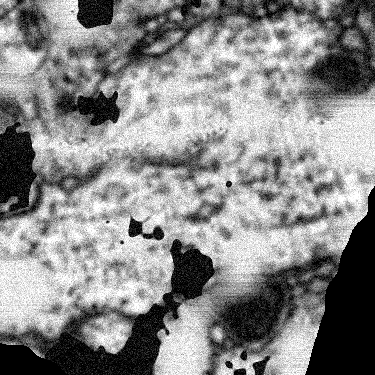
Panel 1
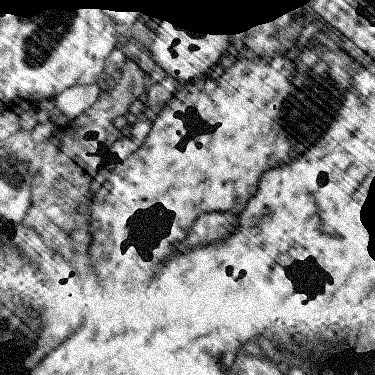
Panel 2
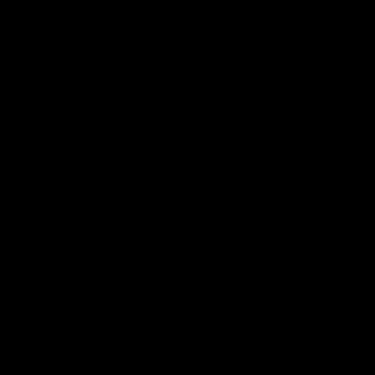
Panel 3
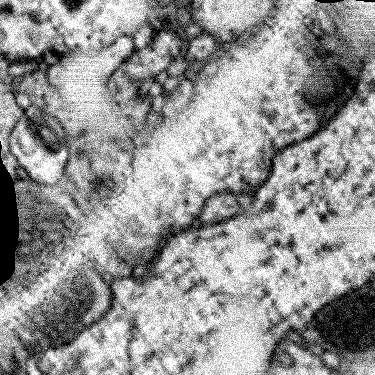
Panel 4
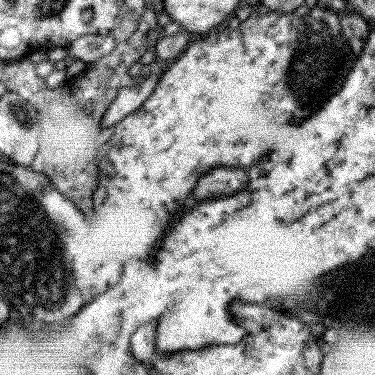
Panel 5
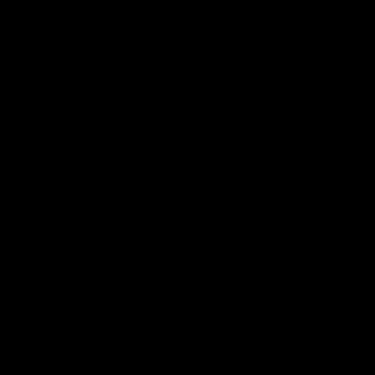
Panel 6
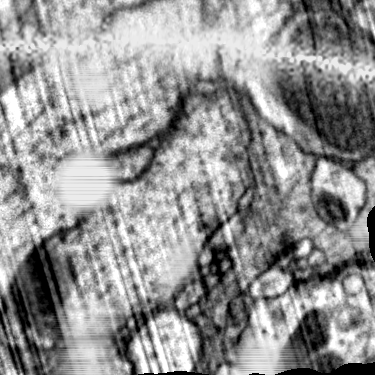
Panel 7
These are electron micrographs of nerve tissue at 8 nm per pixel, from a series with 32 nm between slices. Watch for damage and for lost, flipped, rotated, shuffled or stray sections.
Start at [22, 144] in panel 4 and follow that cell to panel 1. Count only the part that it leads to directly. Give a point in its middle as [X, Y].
[22, 36]

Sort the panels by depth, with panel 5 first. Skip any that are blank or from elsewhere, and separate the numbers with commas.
5, 7, 2, 1, 4

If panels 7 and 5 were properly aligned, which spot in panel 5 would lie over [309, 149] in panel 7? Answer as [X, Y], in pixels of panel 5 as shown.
[38, 176]

